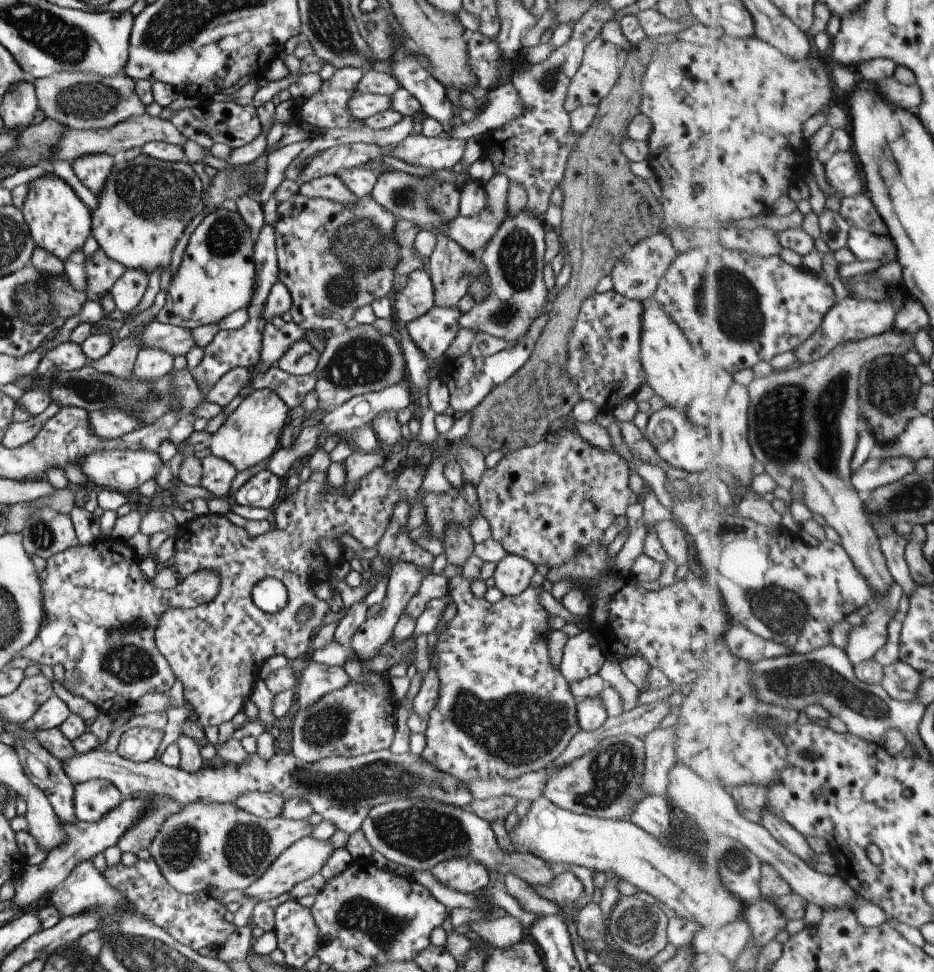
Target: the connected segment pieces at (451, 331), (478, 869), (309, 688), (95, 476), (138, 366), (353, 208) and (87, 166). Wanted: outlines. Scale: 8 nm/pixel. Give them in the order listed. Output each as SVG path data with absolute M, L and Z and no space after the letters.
M434 306L416 321L406 323L412 342L428 360L444 359L444 354L458 331L459 319L463 315L458 307Z
M454 856L444 860L430 871L444 887L463 894L475 894L490 884L489 871L471 857Z
M310 662L306 669L298 675L296 692L300 707L311 706L322 696L342 689L348 685L350 678L343 667Z
M114 450L93 453L88 457L83 457L79 464L88 478L89 486L102 486L118 493L132 492L143 483L158 477L160 470L165 466L162 458L157 452L139 450Z
M140 349L131 374L142 383L158 383L173 370L173 359L167 351Z
M298 193L279 203L277 211L273 228L278 281L290 292L289 313L297 326L306 331L339 330L342 325L353 323L356 310L371 306L374 300L392 296L395 269L403 254L395 240L397 219L371 195L361 197L352 205L341 205L326 198Z
M106 154L89 155L72 163L72 169L80 182L98 198L102 195L116 160Z

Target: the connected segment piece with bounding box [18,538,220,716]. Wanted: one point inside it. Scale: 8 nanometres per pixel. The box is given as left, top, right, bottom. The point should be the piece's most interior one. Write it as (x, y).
(100, 613)

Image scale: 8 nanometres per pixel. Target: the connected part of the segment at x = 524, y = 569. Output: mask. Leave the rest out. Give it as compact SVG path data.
M508 553L503 560L497 563L493 576L494 584L502 595L514 597L528 588L536 572L537 569L532 562Z

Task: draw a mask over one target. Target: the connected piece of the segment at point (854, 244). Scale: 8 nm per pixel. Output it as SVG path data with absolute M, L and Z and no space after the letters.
M853 227L848 248L860 261L879 260L880 265L899 261L895 241L867 229Z

